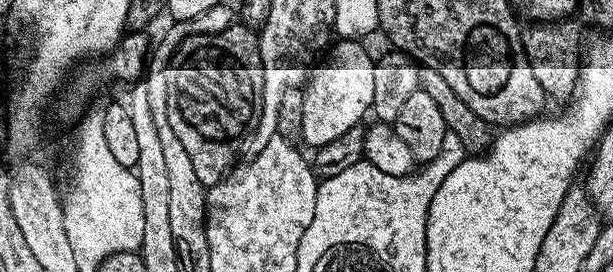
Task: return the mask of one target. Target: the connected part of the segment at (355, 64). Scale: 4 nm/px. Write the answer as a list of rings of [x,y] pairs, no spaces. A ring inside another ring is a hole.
[[[340,39],[331,48],[333,62],[316,65],[303,86],[302,143],[317,149],[360,125],[373,107],[376,61],[356,39]]]

